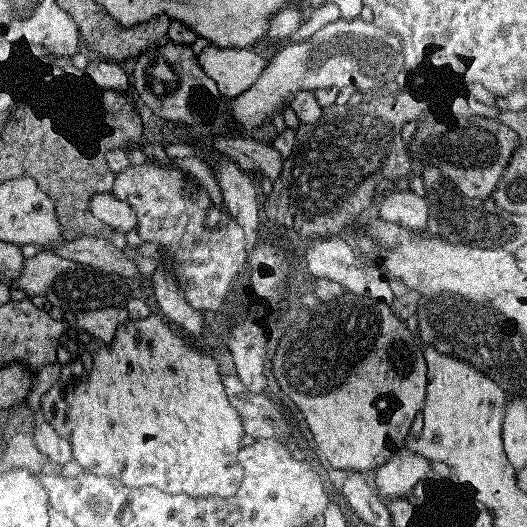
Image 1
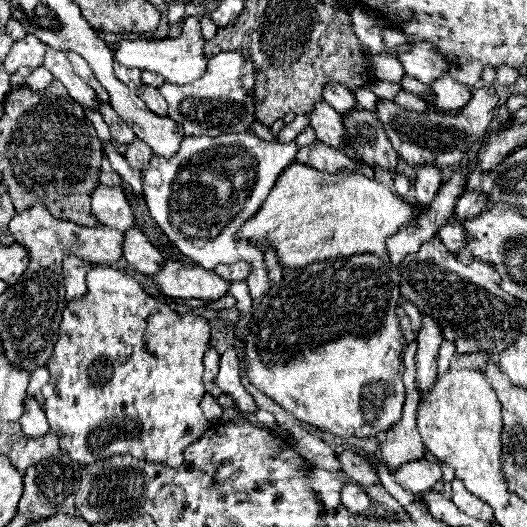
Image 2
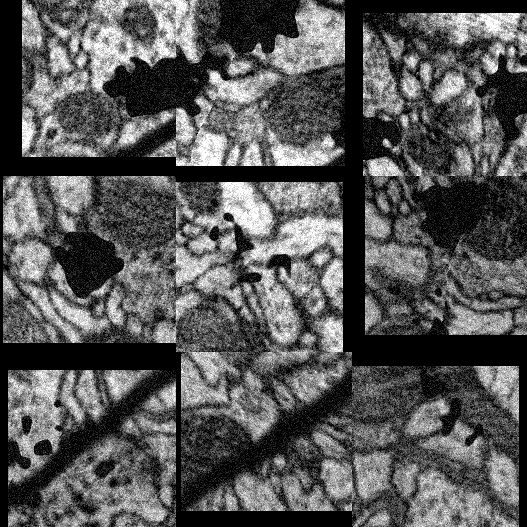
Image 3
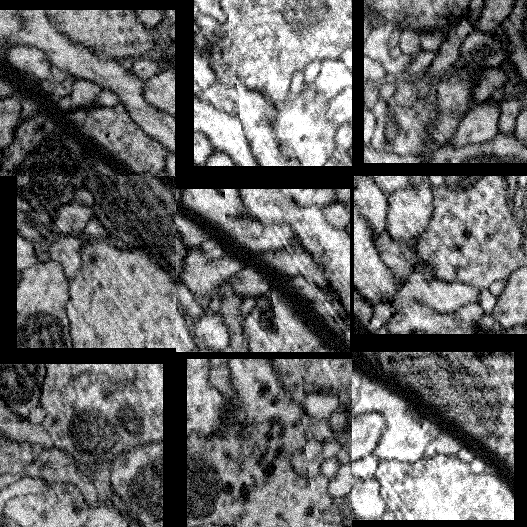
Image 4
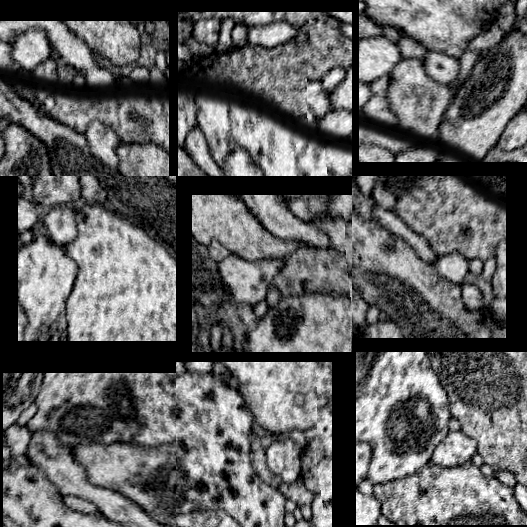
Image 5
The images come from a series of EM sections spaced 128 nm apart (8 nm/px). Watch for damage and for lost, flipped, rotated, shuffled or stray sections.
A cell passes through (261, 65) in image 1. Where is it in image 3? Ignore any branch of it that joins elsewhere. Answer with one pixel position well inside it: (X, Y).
(296, 236)

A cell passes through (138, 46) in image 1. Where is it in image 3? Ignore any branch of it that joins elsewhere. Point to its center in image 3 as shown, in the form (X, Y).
(296, 189)

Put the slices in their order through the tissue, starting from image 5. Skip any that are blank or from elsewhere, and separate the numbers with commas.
5, 4, 3, 2, 1

